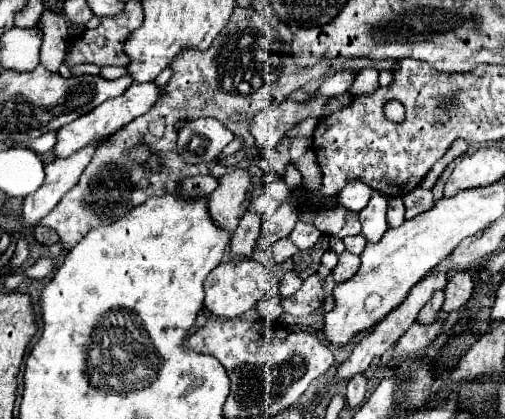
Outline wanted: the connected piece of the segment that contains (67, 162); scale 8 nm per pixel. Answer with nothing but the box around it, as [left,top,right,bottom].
[22,142,102,230]

